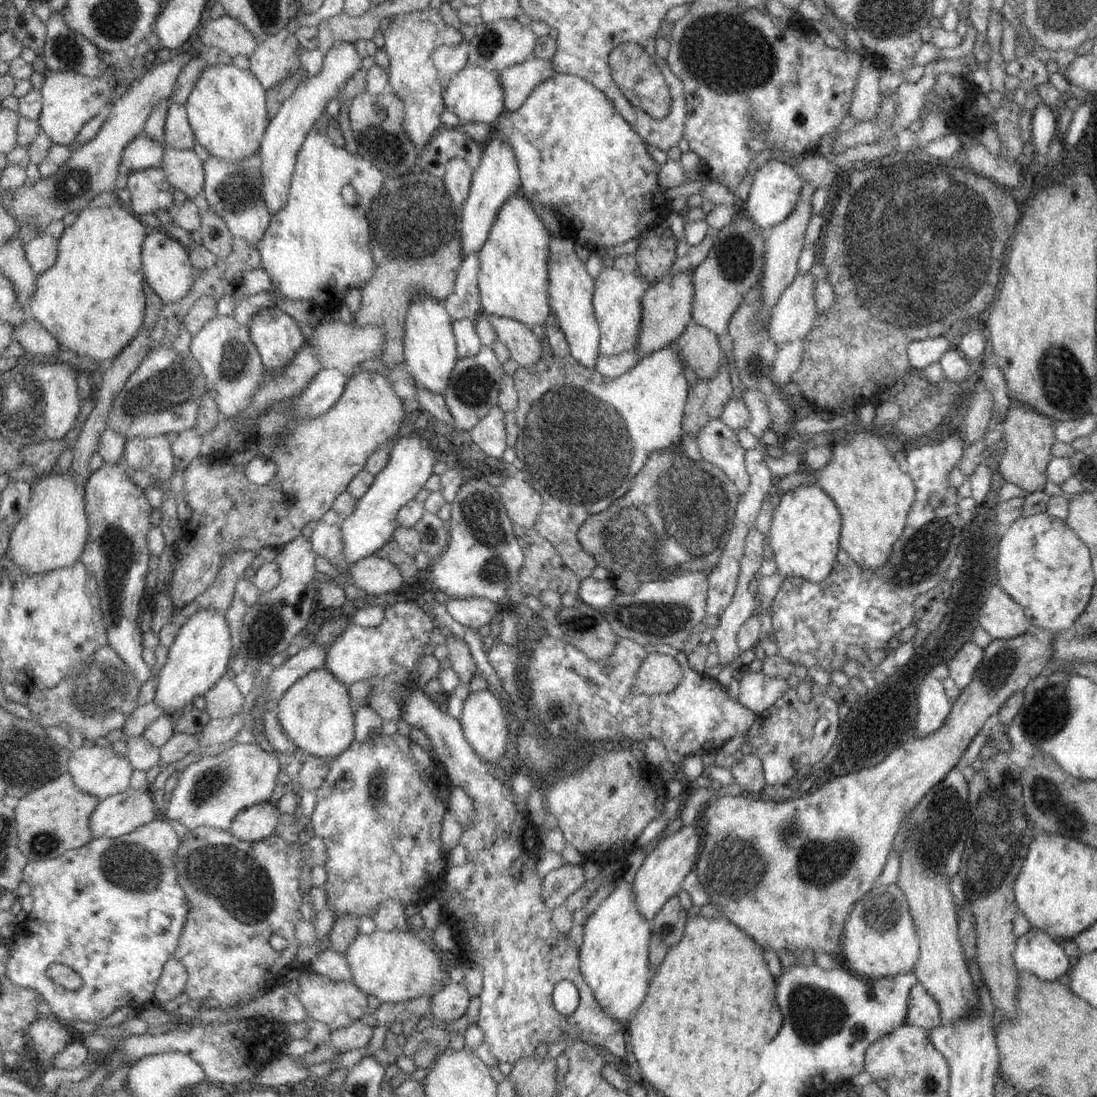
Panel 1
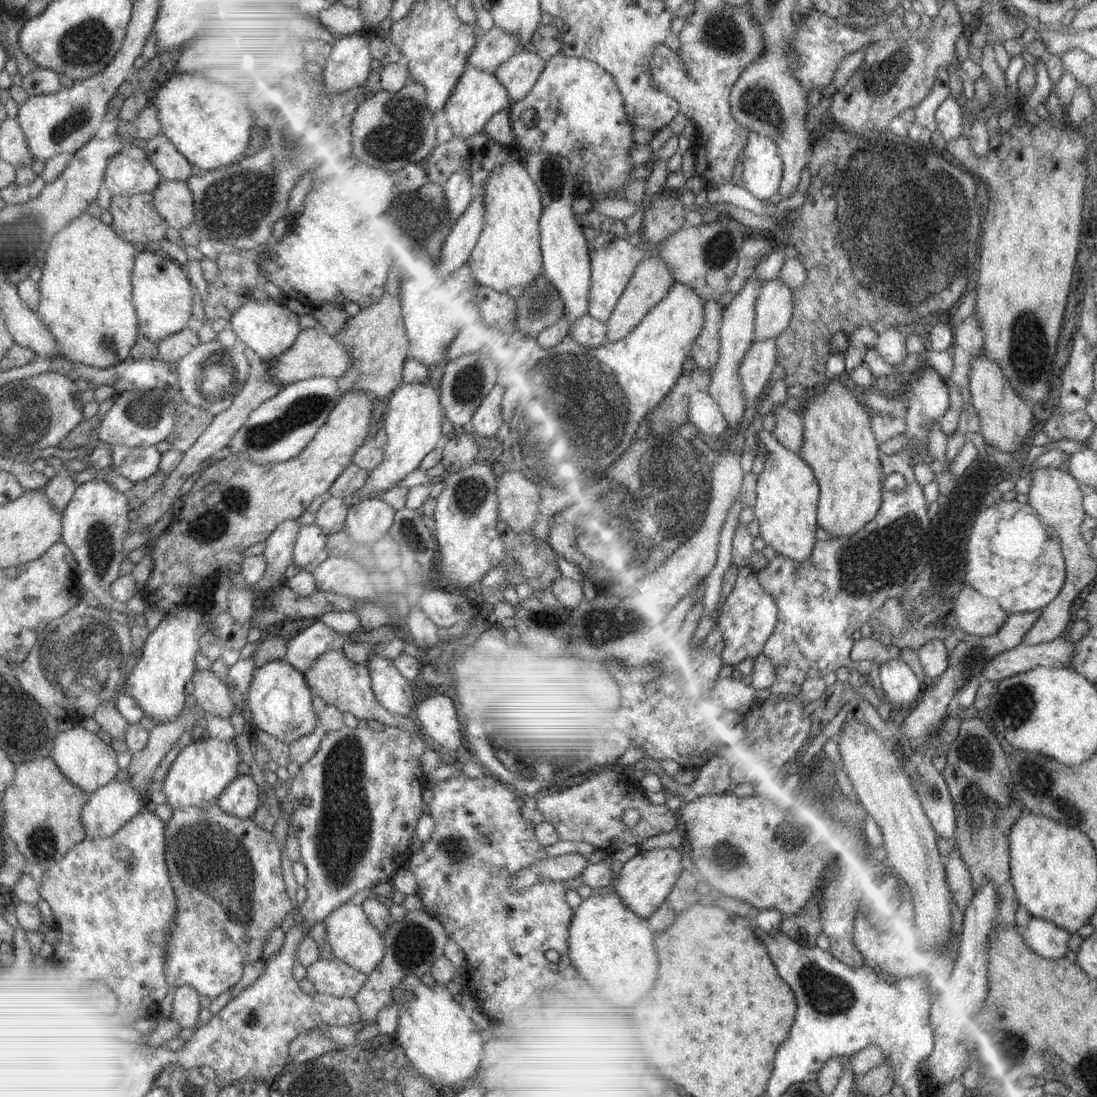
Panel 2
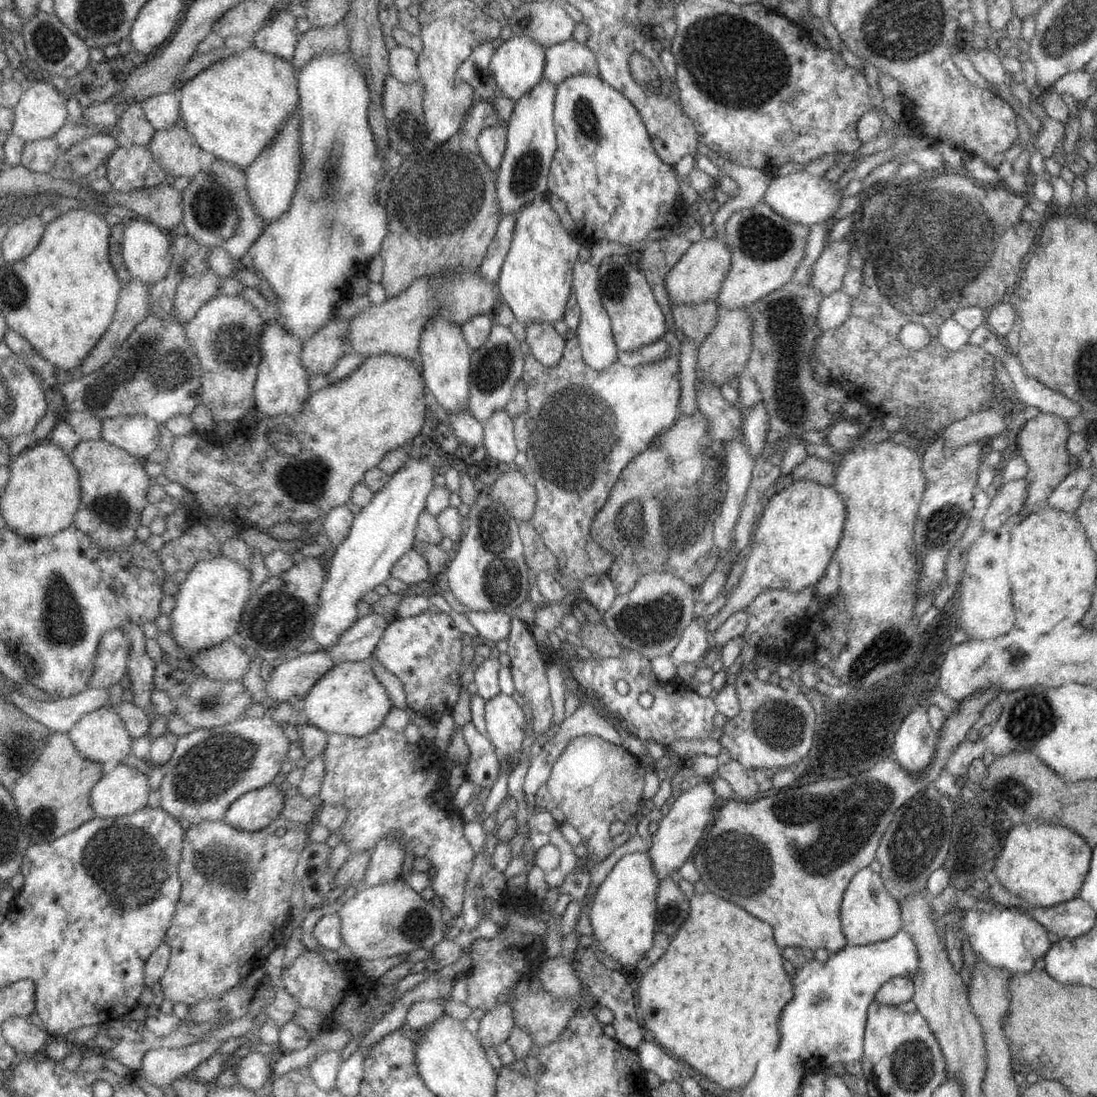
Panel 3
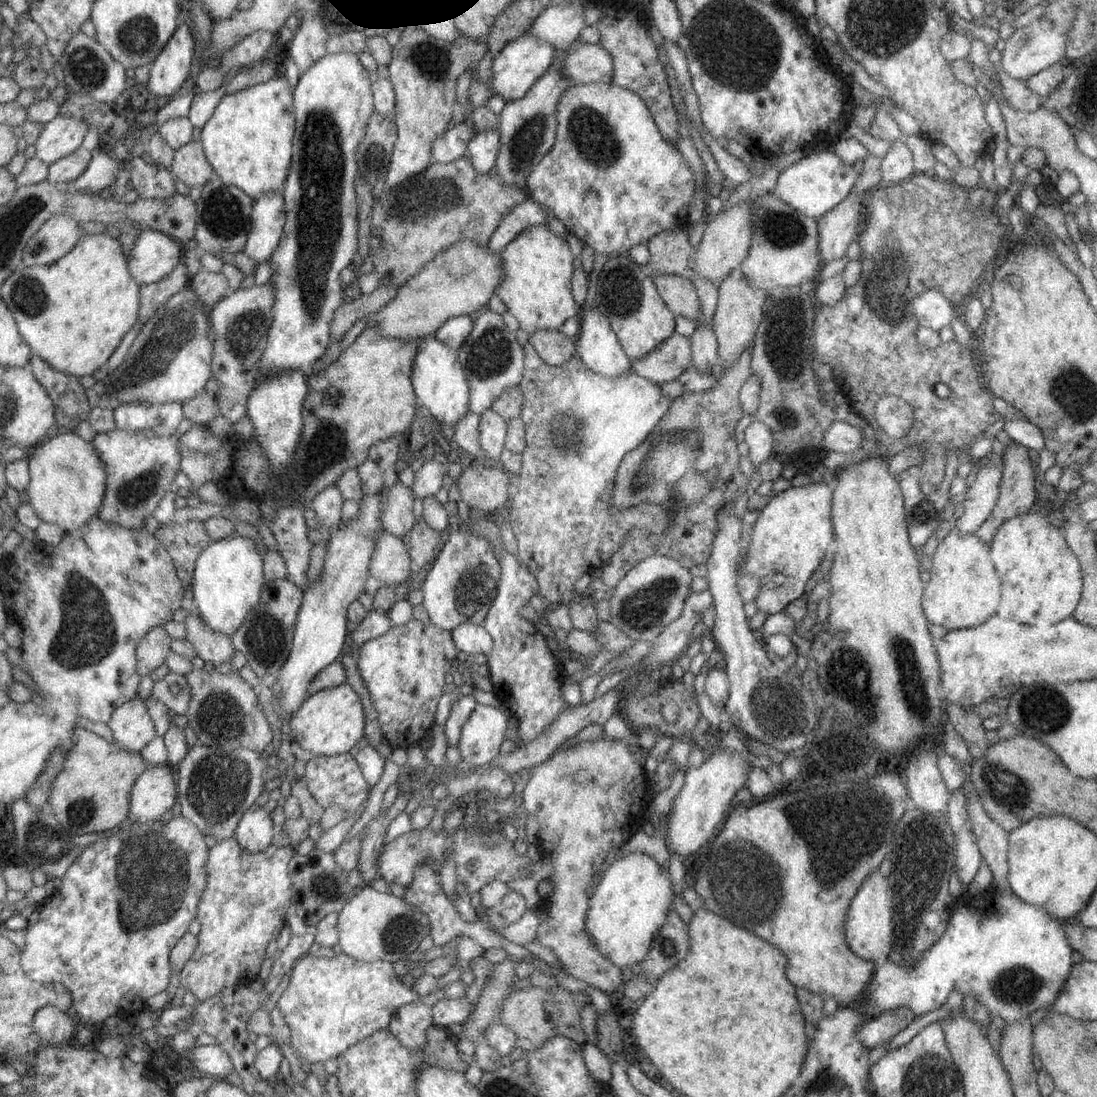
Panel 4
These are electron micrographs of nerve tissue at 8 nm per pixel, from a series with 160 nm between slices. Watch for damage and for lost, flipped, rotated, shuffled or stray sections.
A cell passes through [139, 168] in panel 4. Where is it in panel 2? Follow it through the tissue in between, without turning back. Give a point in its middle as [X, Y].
[135, 217]

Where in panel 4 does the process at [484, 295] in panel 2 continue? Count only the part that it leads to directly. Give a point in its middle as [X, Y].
[553, 348]

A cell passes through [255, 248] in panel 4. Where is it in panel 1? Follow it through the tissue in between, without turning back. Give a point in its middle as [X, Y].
[288, 128]

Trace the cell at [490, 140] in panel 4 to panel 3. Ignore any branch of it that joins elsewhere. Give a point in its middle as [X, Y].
[492, 144]

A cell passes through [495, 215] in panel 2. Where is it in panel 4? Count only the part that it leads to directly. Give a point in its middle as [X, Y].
[537, 274]

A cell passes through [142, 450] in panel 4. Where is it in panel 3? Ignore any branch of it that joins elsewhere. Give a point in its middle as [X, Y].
[114, 480]

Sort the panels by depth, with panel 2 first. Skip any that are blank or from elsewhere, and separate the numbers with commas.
2, 1, 3, 4

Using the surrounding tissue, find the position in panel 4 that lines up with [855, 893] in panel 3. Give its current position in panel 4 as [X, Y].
[865, 910]

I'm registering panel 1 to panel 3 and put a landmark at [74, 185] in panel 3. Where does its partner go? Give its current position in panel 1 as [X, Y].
[99, 187]

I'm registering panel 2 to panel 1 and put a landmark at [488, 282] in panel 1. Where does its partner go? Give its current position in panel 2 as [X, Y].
[491, 264]

